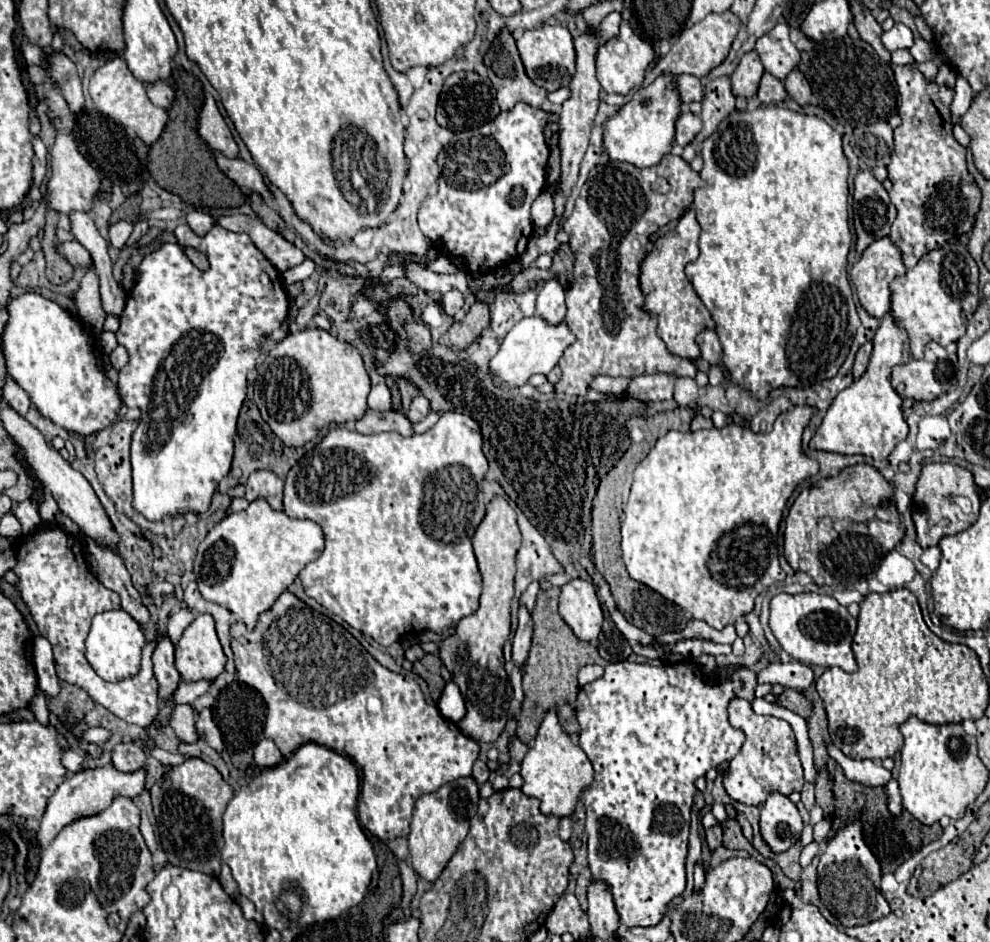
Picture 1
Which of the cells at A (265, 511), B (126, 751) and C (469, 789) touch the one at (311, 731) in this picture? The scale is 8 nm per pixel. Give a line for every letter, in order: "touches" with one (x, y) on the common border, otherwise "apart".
A: touches (260, 615)
B: apart
C: touches (429, 792)

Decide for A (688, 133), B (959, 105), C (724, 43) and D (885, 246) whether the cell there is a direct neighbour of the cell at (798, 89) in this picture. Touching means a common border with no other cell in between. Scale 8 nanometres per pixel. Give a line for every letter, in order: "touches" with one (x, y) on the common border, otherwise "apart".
A: apart
B: apart
C: apart
D: apart

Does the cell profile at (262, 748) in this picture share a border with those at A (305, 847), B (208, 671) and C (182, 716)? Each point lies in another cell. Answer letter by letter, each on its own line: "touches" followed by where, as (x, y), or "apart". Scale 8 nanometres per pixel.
A: touches (273, 765)
B: apart
C: apart

